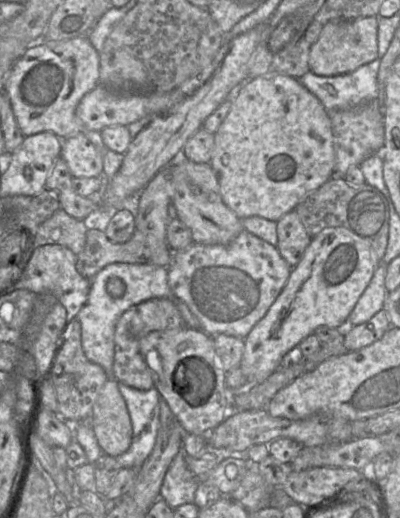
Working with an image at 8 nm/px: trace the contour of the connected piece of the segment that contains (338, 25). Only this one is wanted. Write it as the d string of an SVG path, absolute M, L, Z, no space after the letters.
M369 16L352 20L330 20L311 45L308 64L311 72L321 76L350 73L377 57L378 17Z

